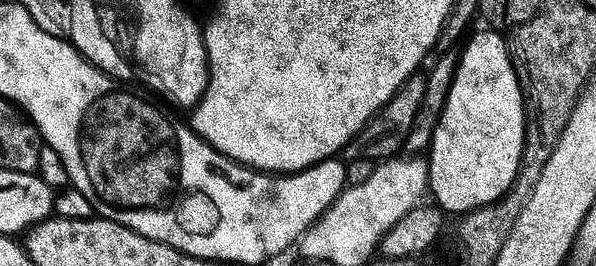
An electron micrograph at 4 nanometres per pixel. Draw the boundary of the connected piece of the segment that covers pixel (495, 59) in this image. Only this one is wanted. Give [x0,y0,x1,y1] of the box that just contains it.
[431,31,529,214]

